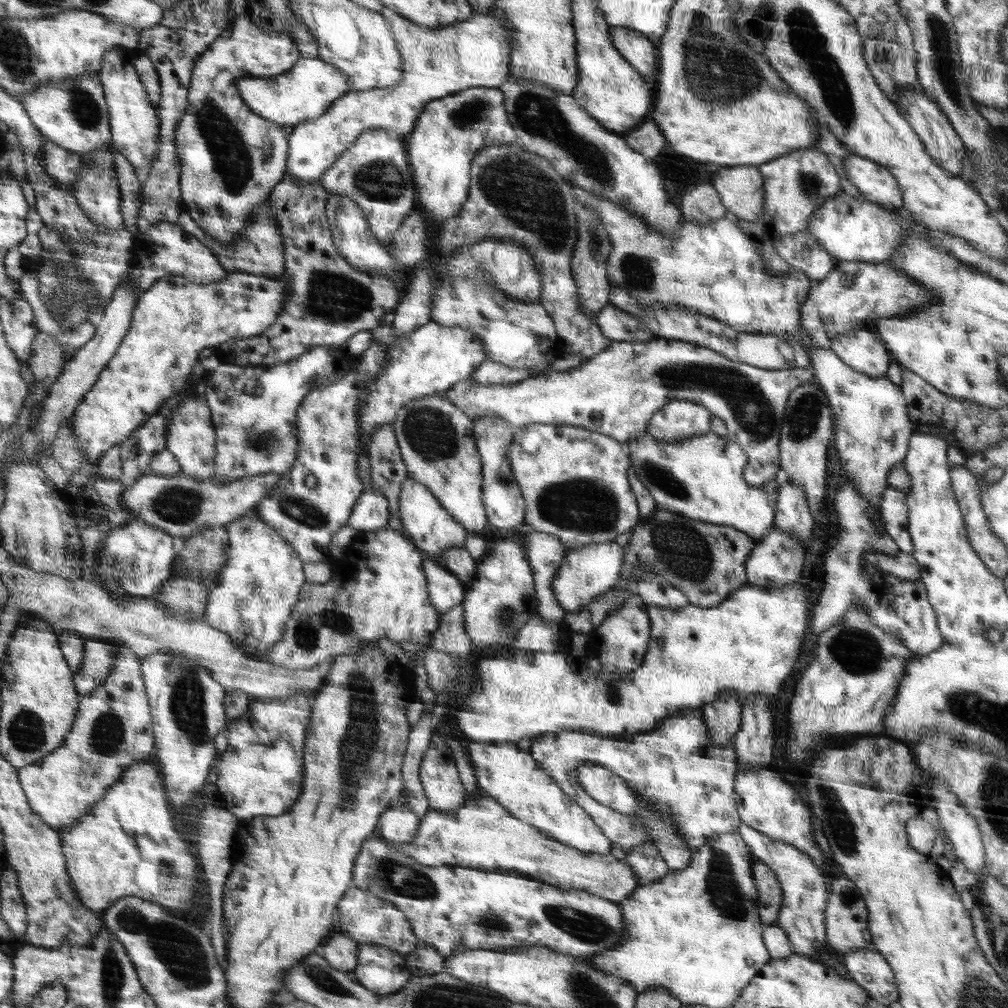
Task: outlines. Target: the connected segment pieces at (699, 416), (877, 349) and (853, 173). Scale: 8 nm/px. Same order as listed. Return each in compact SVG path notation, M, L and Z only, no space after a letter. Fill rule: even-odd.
M671 400L651 418L647 432L659 442L703 436L711 430L711 411L689 400Z
M864 327L840 334L836 340L832 340L830 348L844 364L866 376L884 378L890 370L890 354L884 348L882 339L870 334Z
M853 153L843 162L850 183L860 188L864 198L884 209L899 210L903 206L903 189L884 165Z

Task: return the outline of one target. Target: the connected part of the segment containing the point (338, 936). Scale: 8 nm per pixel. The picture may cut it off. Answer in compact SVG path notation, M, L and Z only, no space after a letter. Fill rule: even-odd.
M336 932L325 945L324 958L342 973L353 972L358 964L359 943L344 933Z

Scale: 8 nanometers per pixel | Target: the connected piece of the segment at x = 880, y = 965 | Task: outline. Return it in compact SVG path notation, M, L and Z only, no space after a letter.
M862 949L844 954L844 964L851 978L864 990L868 996L880 1001L884 1005L899 1000L897 987L895 986L894 974L890 969L888 961L875 950Z

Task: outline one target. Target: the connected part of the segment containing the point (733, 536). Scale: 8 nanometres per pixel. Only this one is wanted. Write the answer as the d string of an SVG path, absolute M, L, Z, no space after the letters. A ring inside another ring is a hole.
M656 508L656 512L648 518L636 524L636 531L631 531L630 542L624 546L625 564L621 569L619 583L612 590L628 585L628 577L631 570L637 568L637 576L644 572L656 572L664 577L670 585L678 587L684 595L688 596L689 604L701 604L704 607L716 607L724 603L728 596L734 594L739 588L748 585L748 573L746 565L750 560L750 554L758 542L754 541L748 533L740 532L740 529L726 524L710 524L696 522L696 520L680 516L670 510Z

